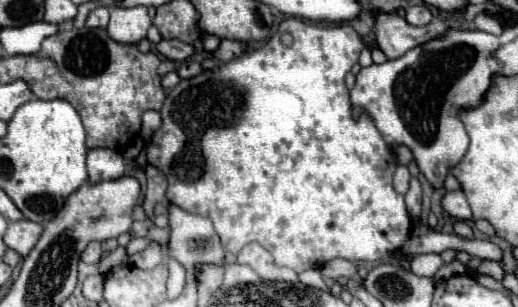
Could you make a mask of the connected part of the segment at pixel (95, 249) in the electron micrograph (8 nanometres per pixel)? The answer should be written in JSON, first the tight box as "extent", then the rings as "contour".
{"extent":[81,241,101,263],"contour":[[[97,241],[95,243],[89,243],[87,249],[83,251],[81,259],[85,263],[99,263],[99,259],[101,259],[101,243],[97,243]]]}

